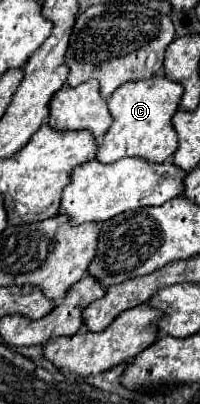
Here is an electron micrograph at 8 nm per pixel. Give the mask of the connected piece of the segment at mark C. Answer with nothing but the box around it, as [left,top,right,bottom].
[97,74,183,164]

